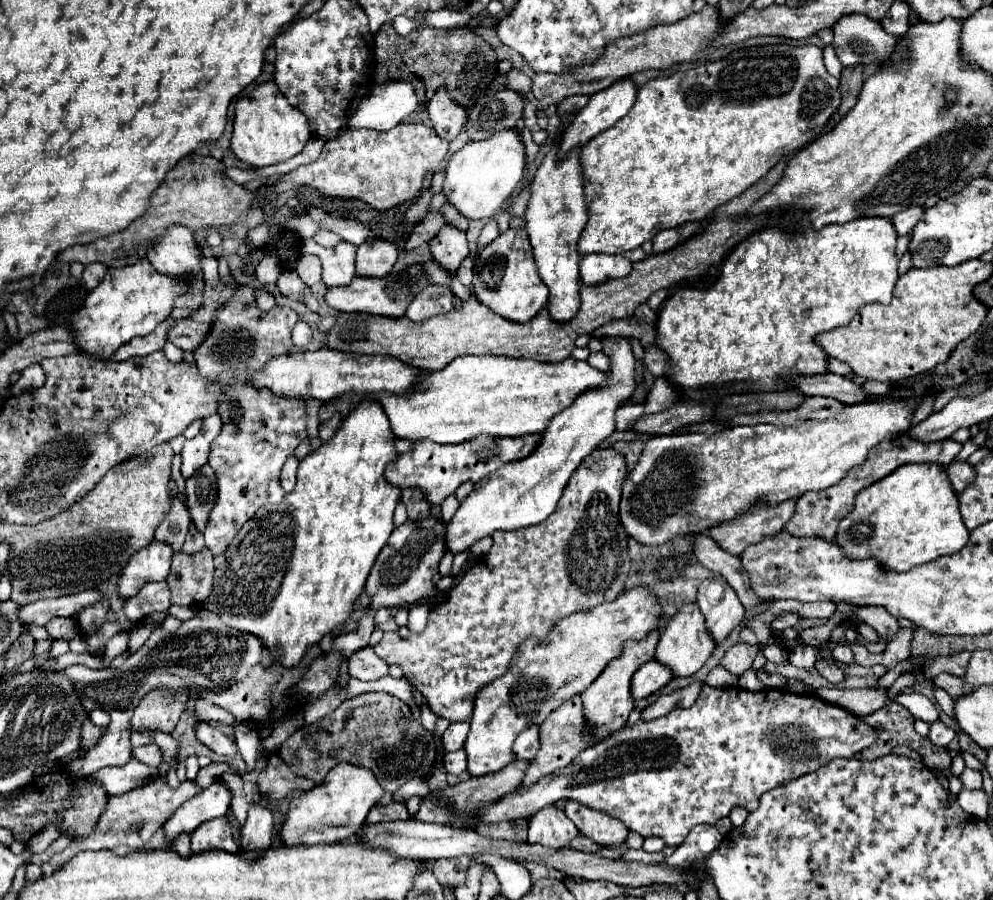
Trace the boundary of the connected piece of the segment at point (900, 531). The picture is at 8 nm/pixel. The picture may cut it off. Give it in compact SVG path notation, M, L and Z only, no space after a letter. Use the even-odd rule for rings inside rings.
M929 463L929 465L903 465L885 479L881 479L879 483L873 483L871 487L863 489L855 497L853 511L841 519L835 543L843 547L847 559L877 559L881 567L905 573L915 565L923 565L941 555L951 555L955 551L961 551L967 539L969 531L961 521L957 495L949 485L949 477L945 469L935 467L935 463Z

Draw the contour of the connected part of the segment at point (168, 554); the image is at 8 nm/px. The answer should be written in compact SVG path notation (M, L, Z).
M153 541L151 545L137 551L129 563L123 567L117 579L117 593L123 599L129 599L139 593L145 583L165 581L171 567L173 549L167 543Z

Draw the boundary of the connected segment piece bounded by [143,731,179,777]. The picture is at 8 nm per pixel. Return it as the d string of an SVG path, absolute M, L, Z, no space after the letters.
M143 731L143 733L155 737L155 743L161 747L163 763L159 765L159 777L167 777L173 759L179 757L179 741L173 739L171 735L167 735L167 733L153 733L153 731Z

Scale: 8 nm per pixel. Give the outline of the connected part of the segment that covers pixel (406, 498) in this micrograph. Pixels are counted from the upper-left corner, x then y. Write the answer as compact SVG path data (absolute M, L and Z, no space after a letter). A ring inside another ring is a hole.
M403 489L401 491L401 501L407 507L409 521L419 521L419 519L429 517L431 505L423 499L423 495L419 495L419 491L415 491L415 489Z

